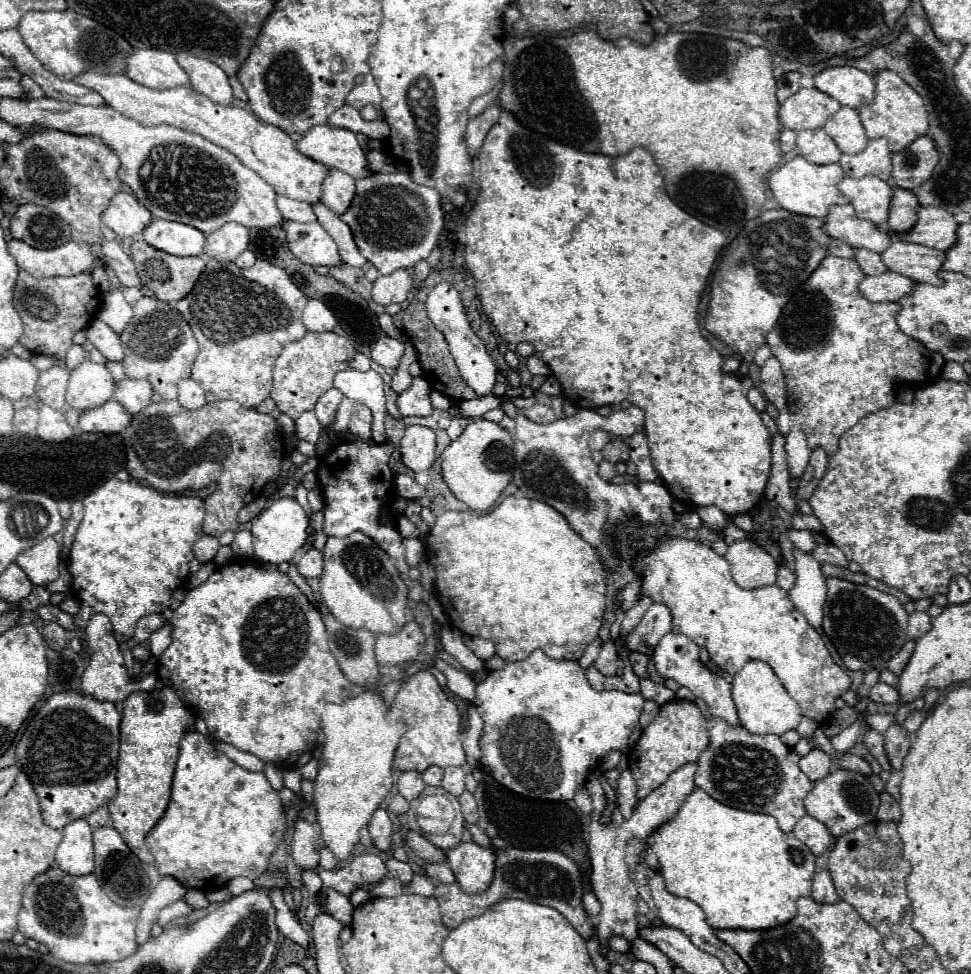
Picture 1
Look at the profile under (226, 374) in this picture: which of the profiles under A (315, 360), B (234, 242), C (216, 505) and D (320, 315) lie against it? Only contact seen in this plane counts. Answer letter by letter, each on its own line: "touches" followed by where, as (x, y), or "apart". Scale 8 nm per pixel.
A: touches (277, 359)
B: touches (220, 260)
C: touches (237, 402)
D: touches (302, 314)

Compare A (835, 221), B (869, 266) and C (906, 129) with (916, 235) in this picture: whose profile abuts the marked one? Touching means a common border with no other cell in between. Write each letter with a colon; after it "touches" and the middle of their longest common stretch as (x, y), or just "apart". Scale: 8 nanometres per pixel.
A: touches (888, 234)
B: apart
C: apart

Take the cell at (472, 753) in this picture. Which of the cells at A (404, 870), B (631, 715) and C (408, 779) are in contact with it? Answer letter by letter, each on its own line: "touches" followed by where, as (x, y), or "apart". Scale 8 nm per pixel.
A: apart
B: touches (481, 734)
C: apart

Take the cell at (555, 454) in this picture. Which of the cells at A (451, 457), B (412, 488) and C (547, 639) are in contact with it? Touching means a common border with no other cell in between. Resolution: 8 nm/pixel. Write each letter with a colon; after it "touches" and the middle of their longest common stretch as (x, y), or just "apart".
A: touches (513, 456)
B: apart
C: touches (570, 526)

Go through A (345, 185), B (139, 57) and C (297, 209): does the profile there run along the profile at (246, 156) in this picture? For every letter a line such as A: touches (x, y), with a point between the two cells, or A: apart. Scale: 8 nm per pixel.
A: touches (321, 184)
B: touches (154, 88)
C: touches (294, 198)

